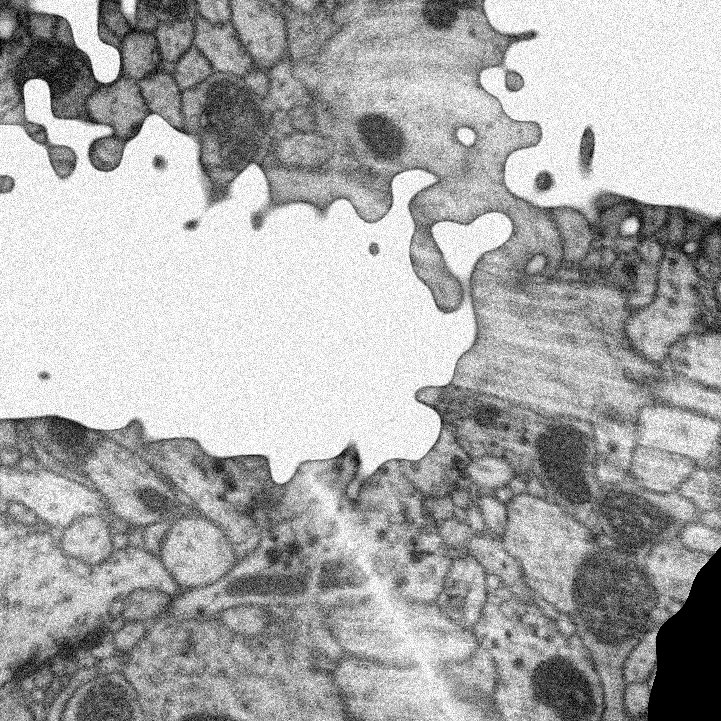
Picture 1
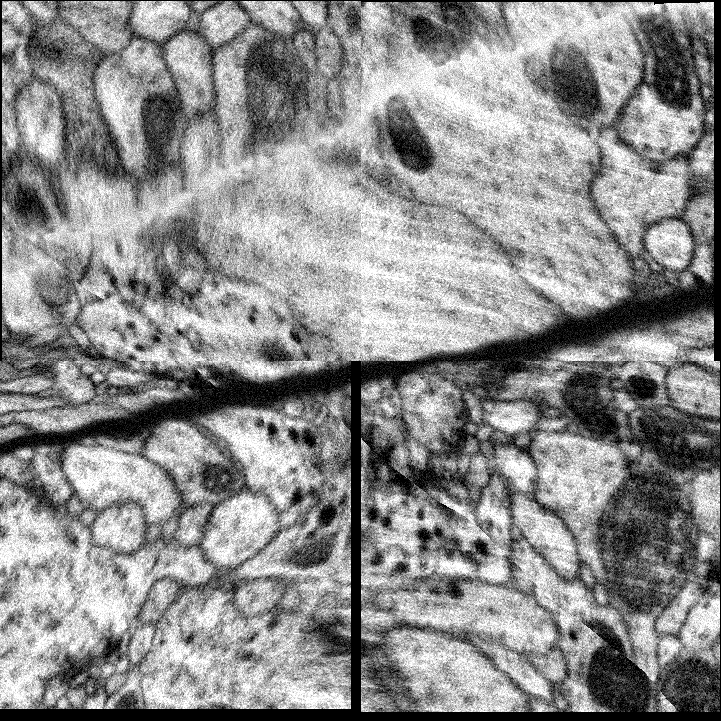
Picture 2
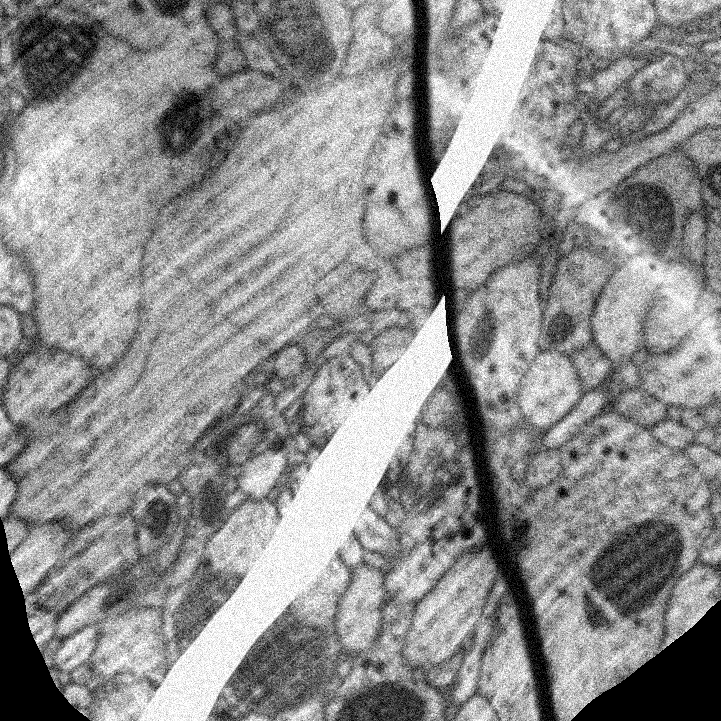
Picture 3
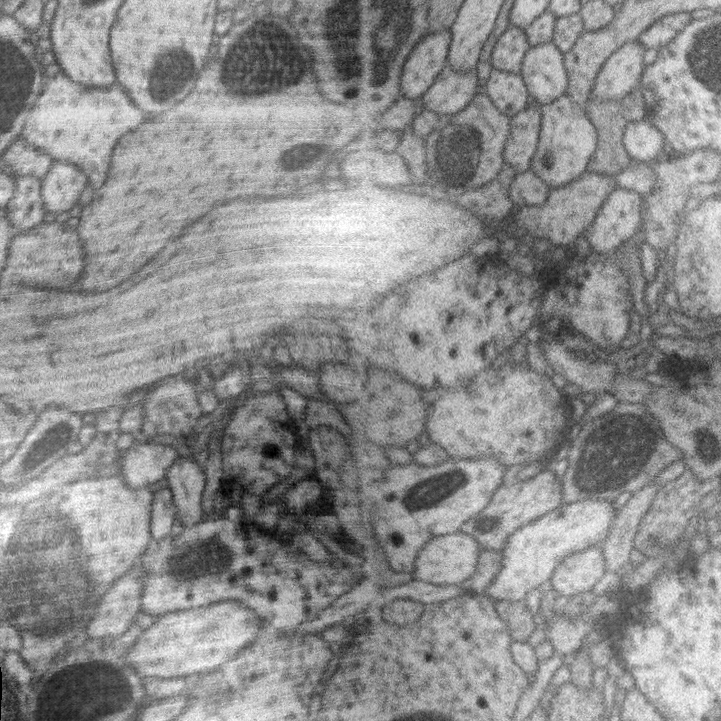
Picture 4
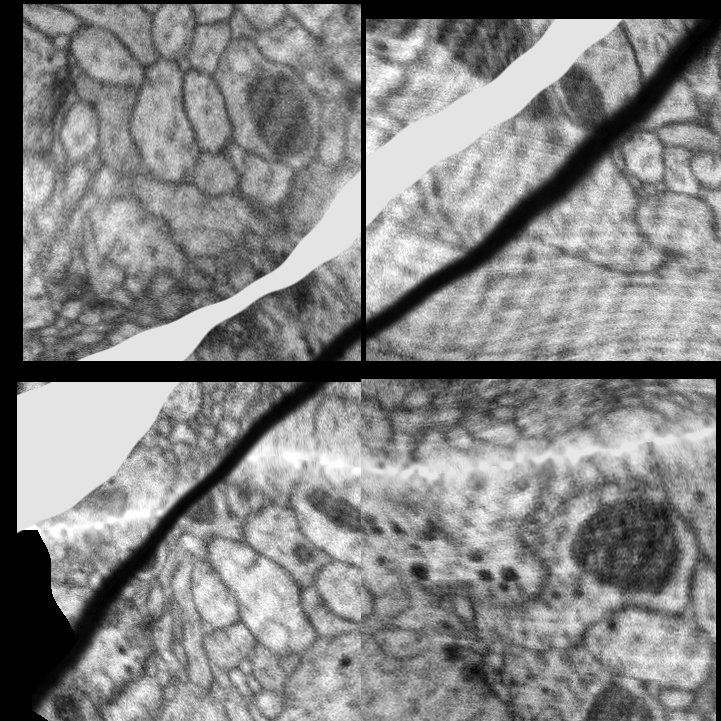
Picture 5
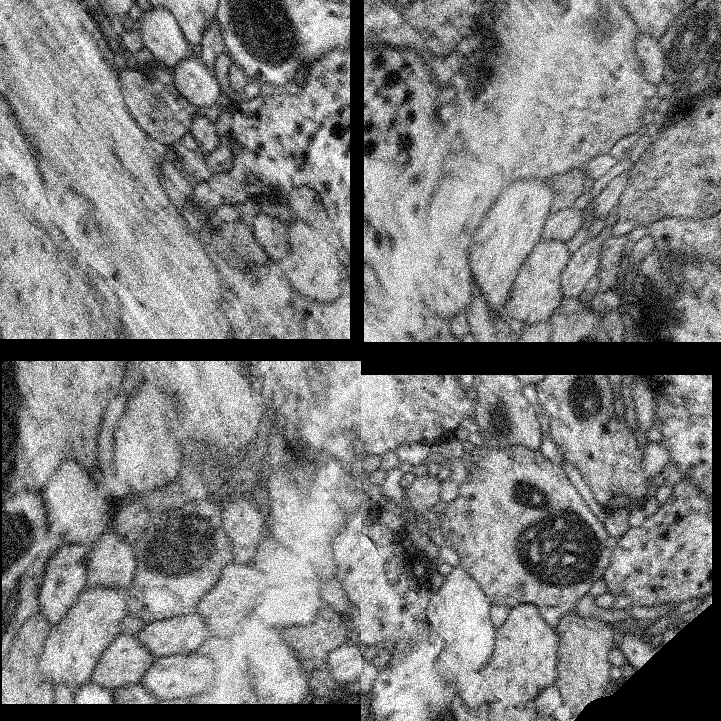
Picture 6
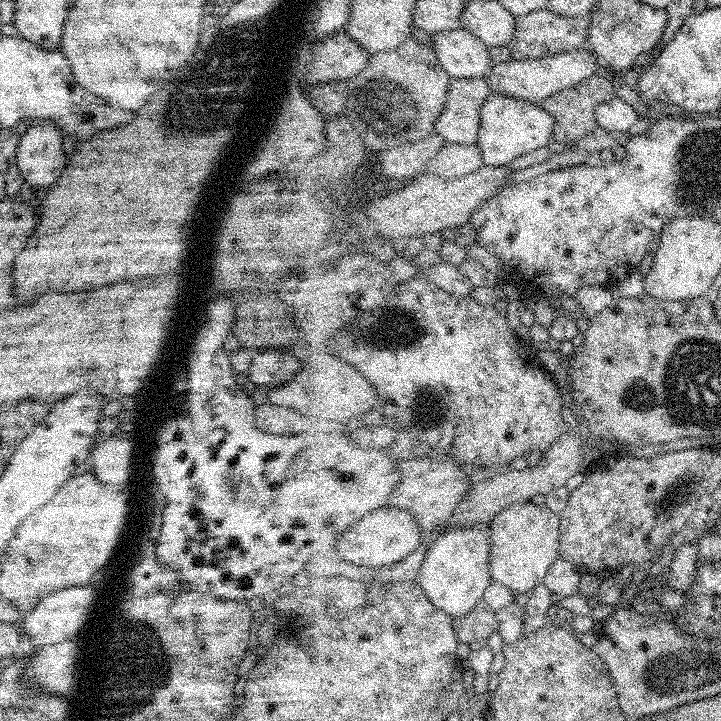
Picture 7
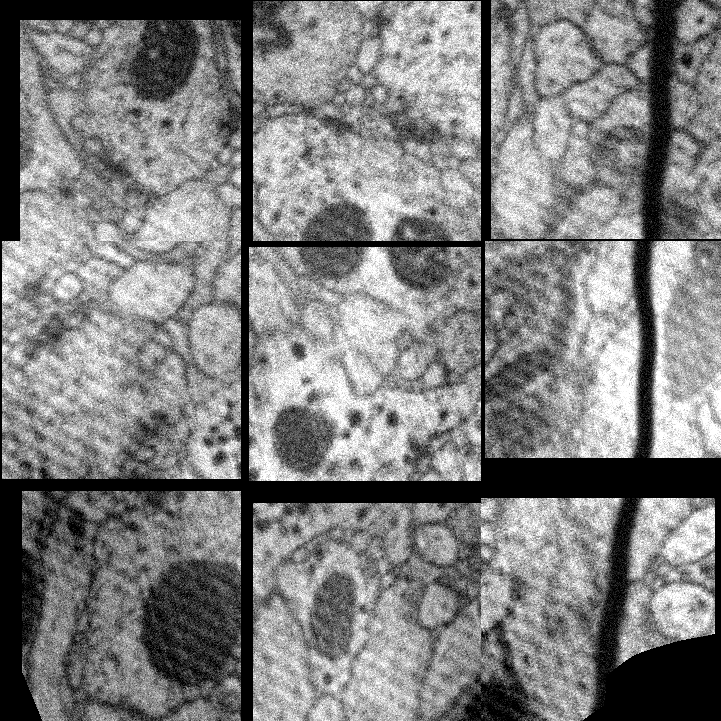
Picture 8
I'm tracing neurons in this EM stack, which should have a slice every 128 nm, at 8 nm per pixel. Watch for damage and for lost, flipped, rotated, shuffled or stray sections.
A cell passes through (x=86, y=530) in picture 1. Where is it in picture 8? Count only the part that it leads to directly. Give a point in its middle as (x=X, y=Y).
(x=181, y=230)

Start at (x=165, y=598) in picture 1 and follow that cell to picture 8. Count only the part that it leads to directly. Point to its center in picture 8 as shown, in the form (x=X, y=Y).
(x=96, y=275)

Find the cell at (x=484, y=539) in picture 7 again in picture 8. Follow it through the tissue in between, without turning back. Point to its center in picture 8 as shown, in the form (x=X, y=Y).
(x=154, y=292)

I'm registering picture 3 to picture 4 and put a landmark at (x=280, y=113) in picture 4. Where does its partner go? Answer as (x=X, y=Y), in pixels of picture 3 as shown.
(x=113, y=100)

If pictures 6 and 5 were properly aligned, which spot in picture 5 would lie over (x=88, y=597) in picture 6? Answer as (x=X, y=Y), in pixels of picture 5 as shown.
(x=290, y=21)

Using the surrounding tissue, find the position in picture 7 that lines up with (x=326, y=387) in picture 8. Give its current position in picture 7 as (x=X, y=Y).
(x=276, y=460)

